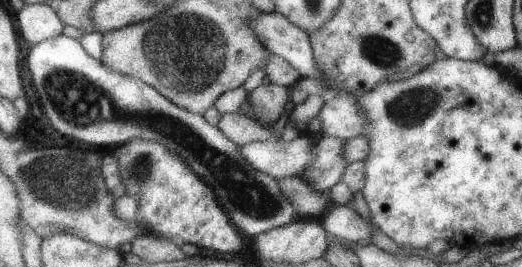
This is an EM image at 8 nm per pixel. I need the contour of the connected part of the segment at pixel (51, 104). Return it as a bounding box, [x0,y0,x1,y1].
[26,35,302,241]

